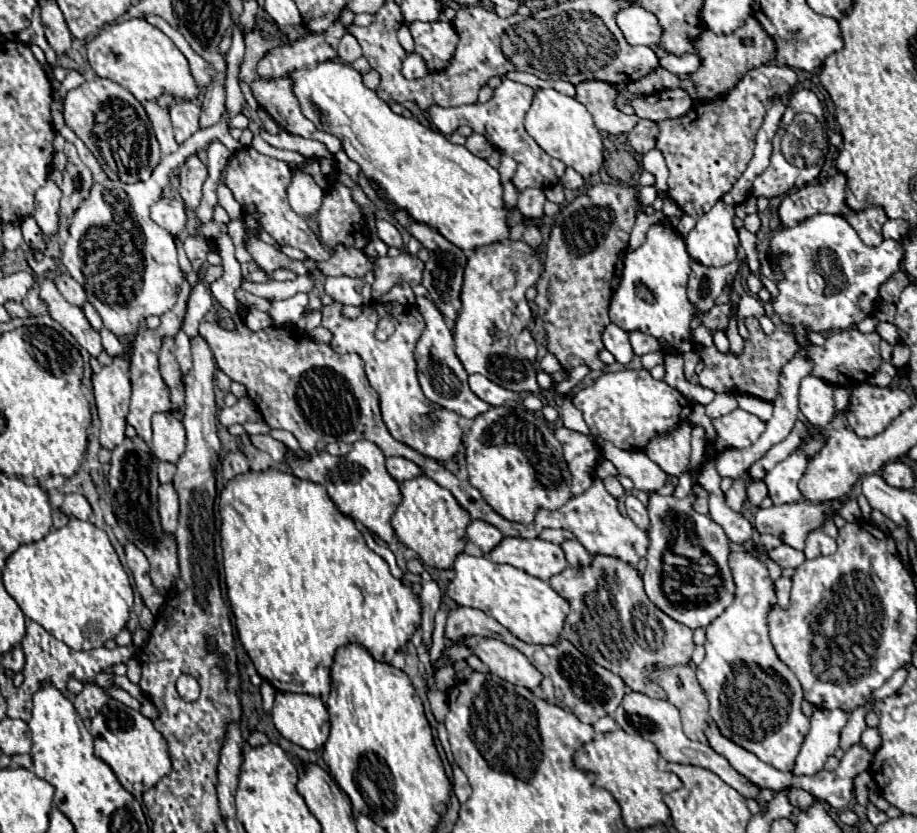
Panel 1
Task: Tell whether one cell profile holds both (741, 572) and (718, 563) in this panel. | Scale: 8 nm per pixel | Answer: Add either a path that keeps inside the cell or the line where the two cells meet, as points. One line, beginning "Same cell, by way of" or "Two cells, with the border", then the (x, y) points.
Two cells, with the border (706, 627), (718, 618), (734, 601), (735, 584), (728, 564), (729, 555), (733, 549)

